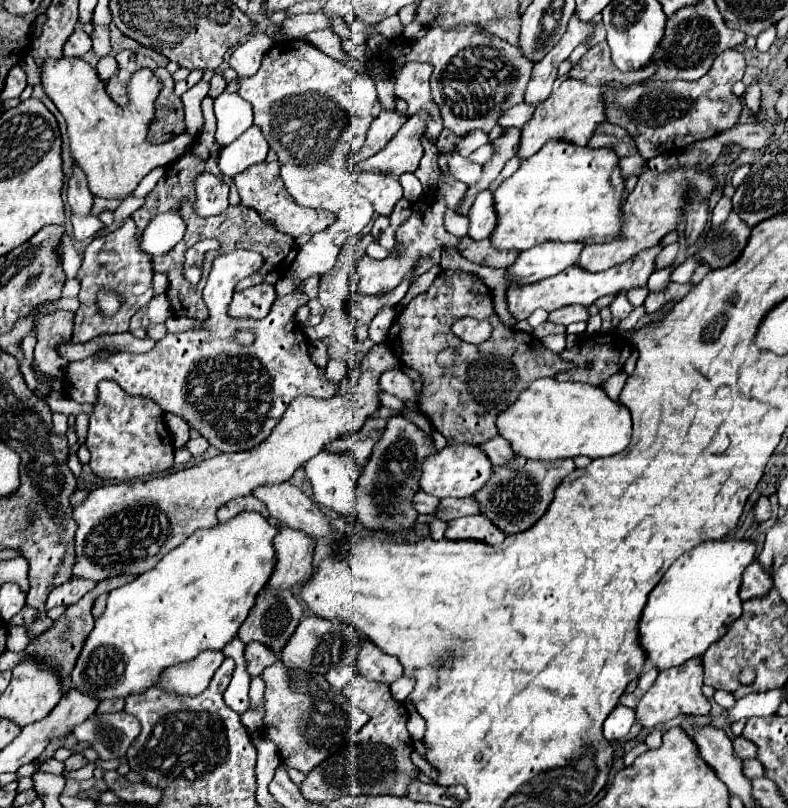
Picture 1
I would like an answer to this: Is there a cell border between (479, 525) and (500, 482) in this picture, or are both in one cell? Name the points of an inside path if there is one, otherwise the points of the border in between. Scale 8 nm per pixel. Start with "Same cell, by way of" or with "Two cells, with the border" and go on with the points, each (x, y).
Two cells, with the border (481, 513), (483, 515), (489, 516), (489, 519), (493, 520), (494, 524), (497, 524), (498, 528), (501, 528), (507, 535)

